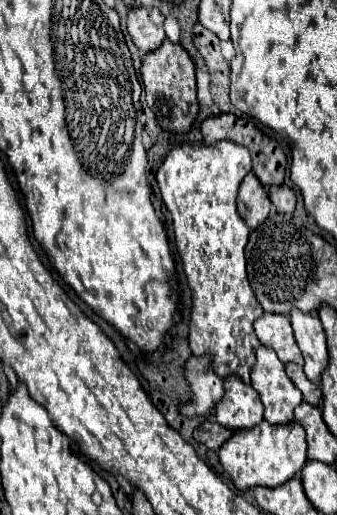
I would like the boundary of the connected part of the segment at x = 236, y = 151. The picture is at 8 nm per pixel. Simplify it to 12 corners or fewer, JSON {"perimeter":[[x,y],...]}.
{"perimeter":[[248,148],[156,172],[192,290],[190,350],[248,386],[264,314],[236,210]]}

